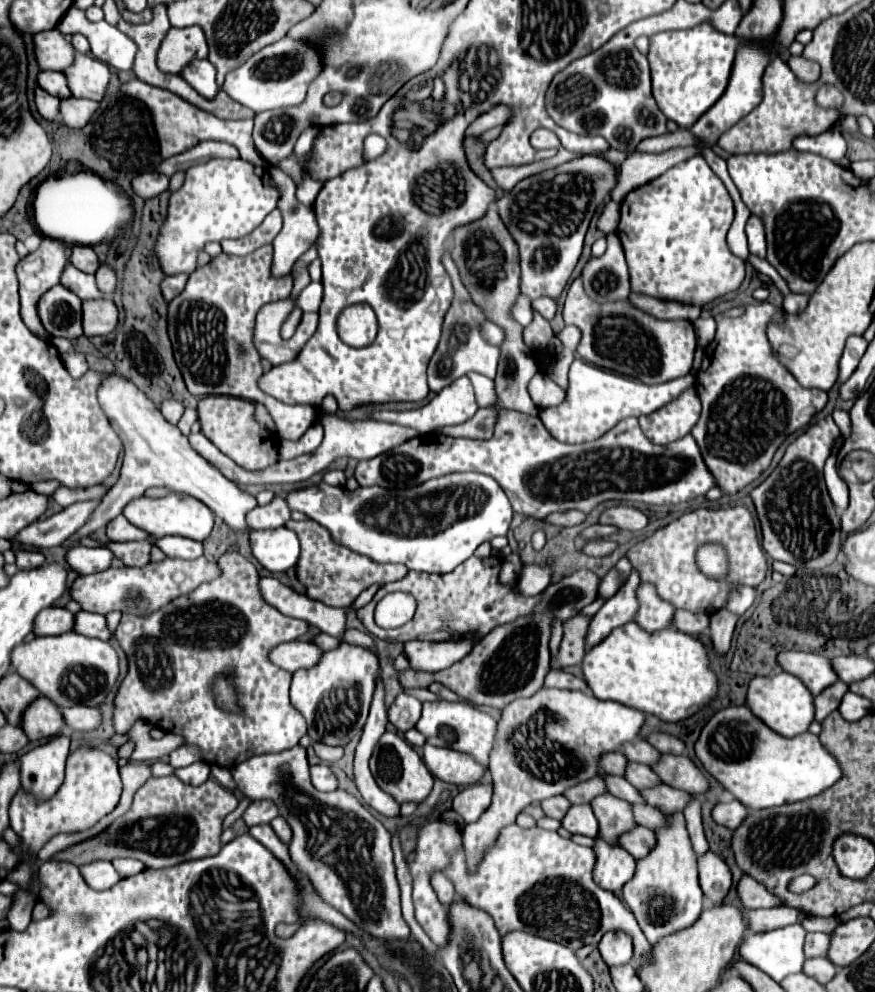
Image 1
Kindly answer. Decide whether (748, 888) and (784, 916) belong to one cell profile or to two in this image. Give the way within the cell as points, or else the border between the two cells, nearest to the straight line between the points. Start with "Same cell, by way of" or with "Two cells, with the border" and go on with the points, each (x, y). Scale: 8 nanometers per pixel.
Two cells, with the border (746, 910), (771, 909), (774, 907), (784, 906), (785, 904)

